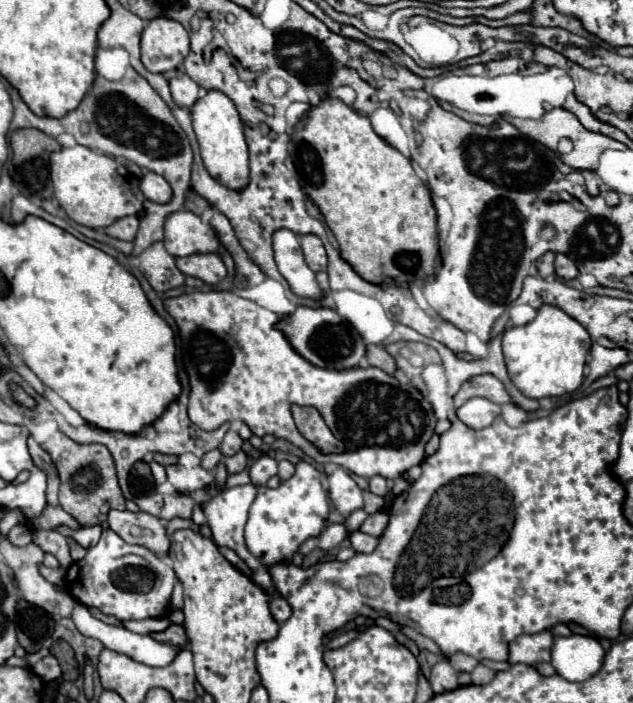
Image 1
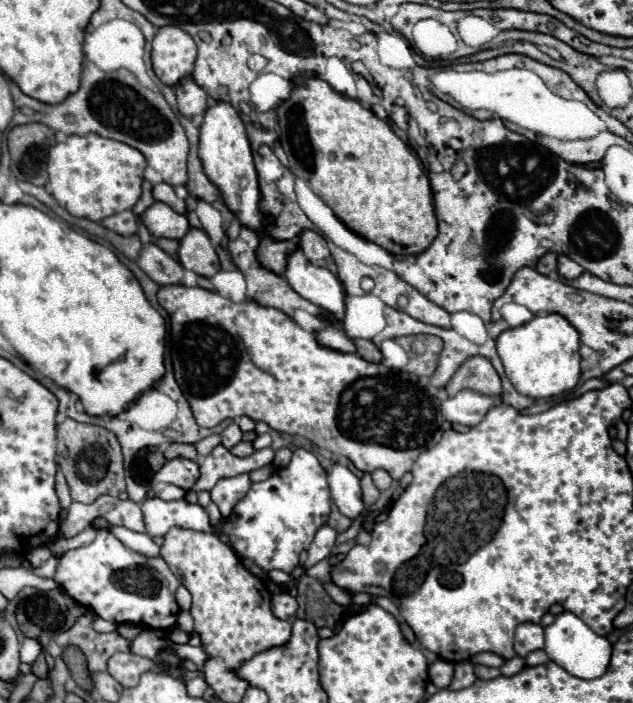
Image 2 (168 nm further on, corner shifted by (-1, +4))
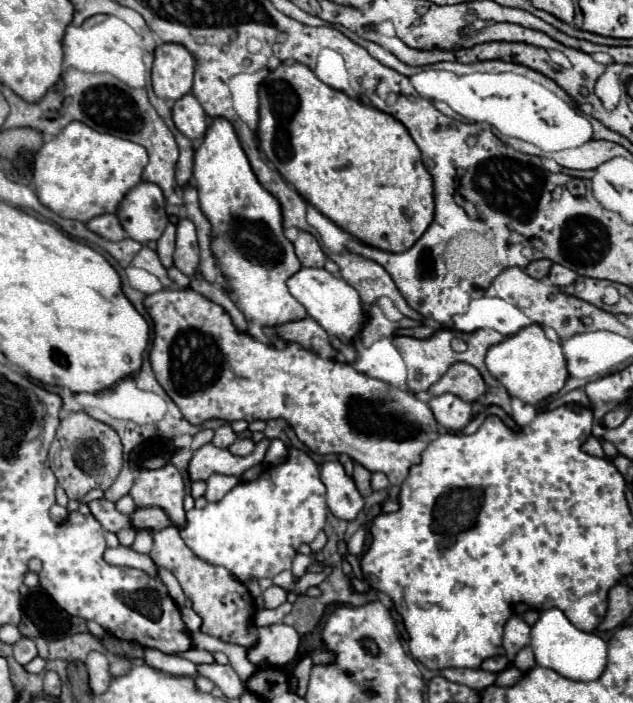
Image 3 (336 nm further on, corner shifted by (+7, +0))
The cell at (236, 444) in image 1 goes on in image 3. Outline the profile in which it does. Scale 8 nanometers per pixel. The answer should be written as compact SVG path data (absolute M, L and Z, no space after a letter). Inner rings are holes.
M222 425L216 433L214 433L214 439L212 439L212 443L216 445L216 447L222 447L222 449L226 449L226 447L230 447L234 441L238 439L238 435L230 429L230 425Z

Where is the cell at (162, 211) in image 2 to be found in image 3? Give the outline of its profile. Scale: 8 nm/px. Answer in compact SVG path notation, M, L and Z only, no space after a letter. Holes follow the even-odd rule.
M138 183L120 203L116 215L134 241L148 243L158 241L166 223L166 199L158 185L154 183Z

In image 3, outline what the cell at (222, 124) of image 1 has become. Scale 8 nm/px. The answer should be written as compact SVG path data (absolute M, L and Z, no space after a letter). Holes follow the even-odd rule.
M214 117L204 133L202 145L194 151L194 187L198 189L200 207L204 215L212 223L212 251L220 263L222 275L224 275L224 287L230 295L230 299L246 313L248 319L252 319L256 325L280 325L286 321L296 321L306 317L306 309L290 295L286 287L286 279L296 273L302 265L298 257L294 255L292 243L284 237L282 227L282 213L278 199L274 199L256 179L246 153L242 151L242 145L234 133L234 127L224 117Z

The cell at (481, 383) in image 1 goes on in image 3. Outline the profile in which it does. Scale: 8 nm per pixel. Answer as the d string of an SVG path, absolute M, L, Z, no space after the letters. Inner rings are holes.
M456 363L452 365L446 375L430 387L430 395L444 395L454 393L464 401L478 401L486 393L486 385L480 377L480 371L474 365L468 363Z

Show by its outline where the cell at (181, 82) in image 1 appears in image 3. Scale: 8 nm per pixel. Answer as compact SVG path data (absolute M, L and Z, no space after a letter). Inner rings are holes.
M192 93L174 101L172 117L174 117L178 131L184 133L188 139L204 137L206 127L208 127L208 117L206 117L202 105L198 103L198 99Z

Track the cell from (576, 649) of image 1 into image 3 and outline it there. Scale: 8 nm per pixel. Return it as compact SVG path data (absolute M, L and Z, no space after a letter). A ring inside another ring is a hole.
M548 609L540 615L530 631L530 647L534 649L536 663L540 667L554 669L556 673L572 681L594 681L606 667L606 643L594 633L576 629L560 609Z

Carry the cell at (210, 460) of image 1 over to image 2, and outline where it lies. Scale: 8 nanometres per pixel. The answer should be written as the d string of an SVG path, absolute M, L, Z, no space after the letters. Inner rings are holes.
M210 435L210 437L202 439L202 441L198 441L198 443L196 443L196 449L198 449L198 453L204 457L204 455L208 455L218 443L220 443L220 435Z

